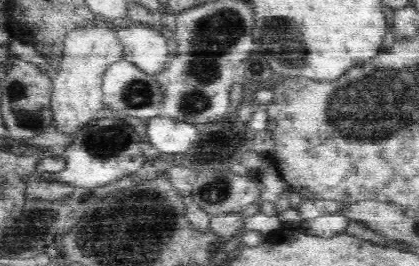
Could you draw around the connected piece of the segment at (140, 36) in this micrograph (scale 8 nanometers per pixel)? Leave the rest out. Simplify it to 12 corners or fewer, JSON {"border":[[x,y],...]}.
{"border":[[158,27],[115,29],[123,60],[154,75],[171,60]]}

